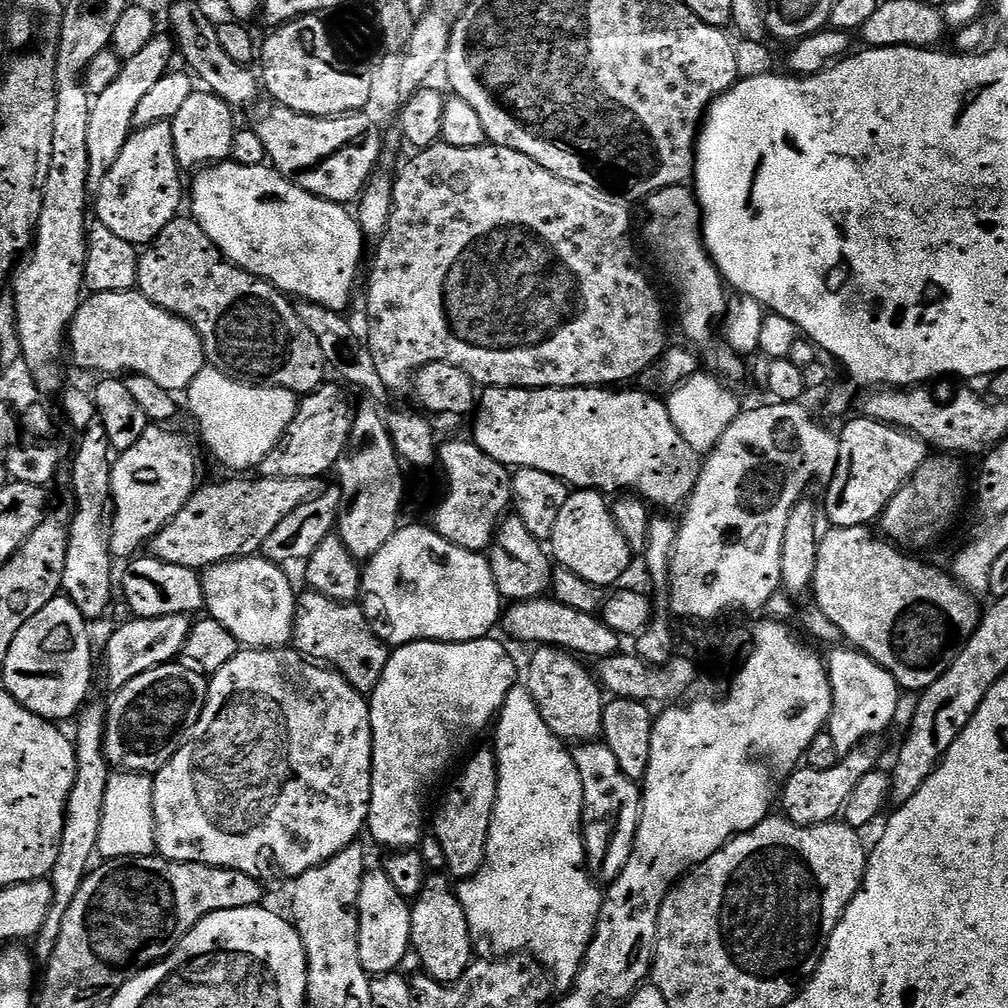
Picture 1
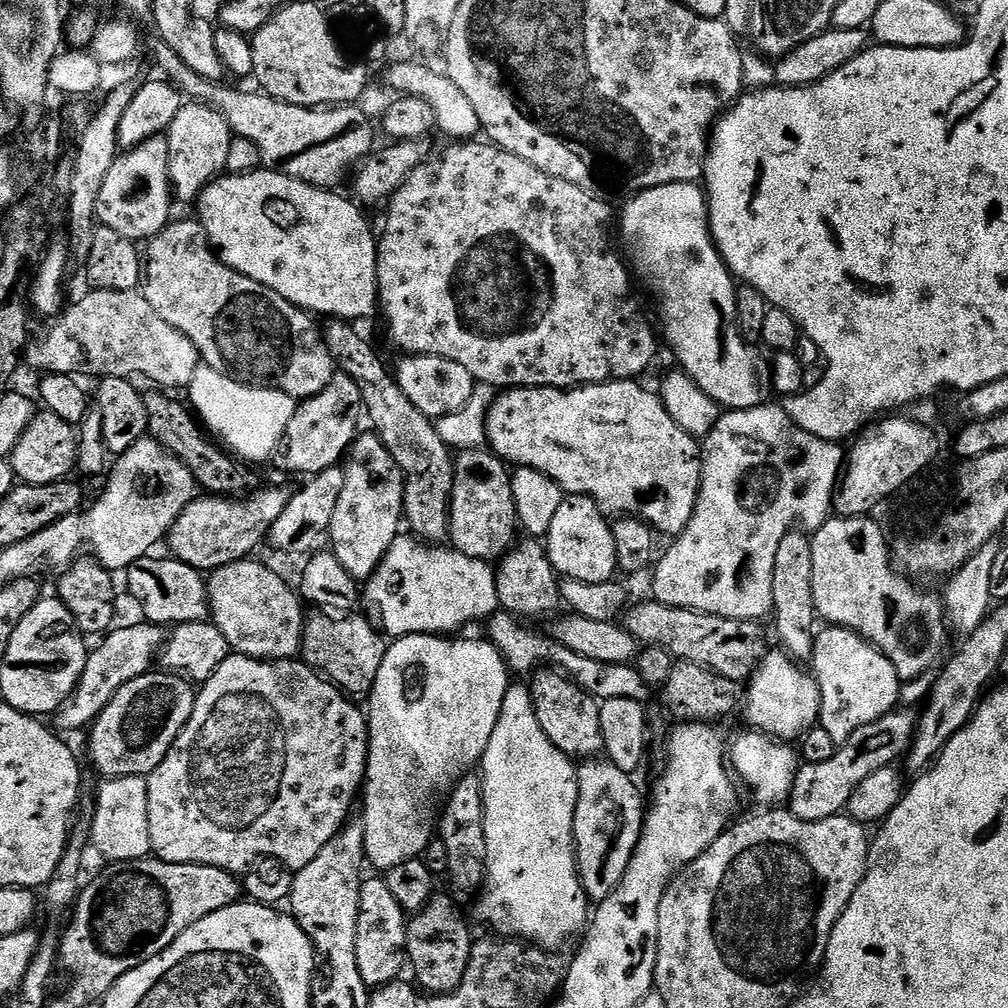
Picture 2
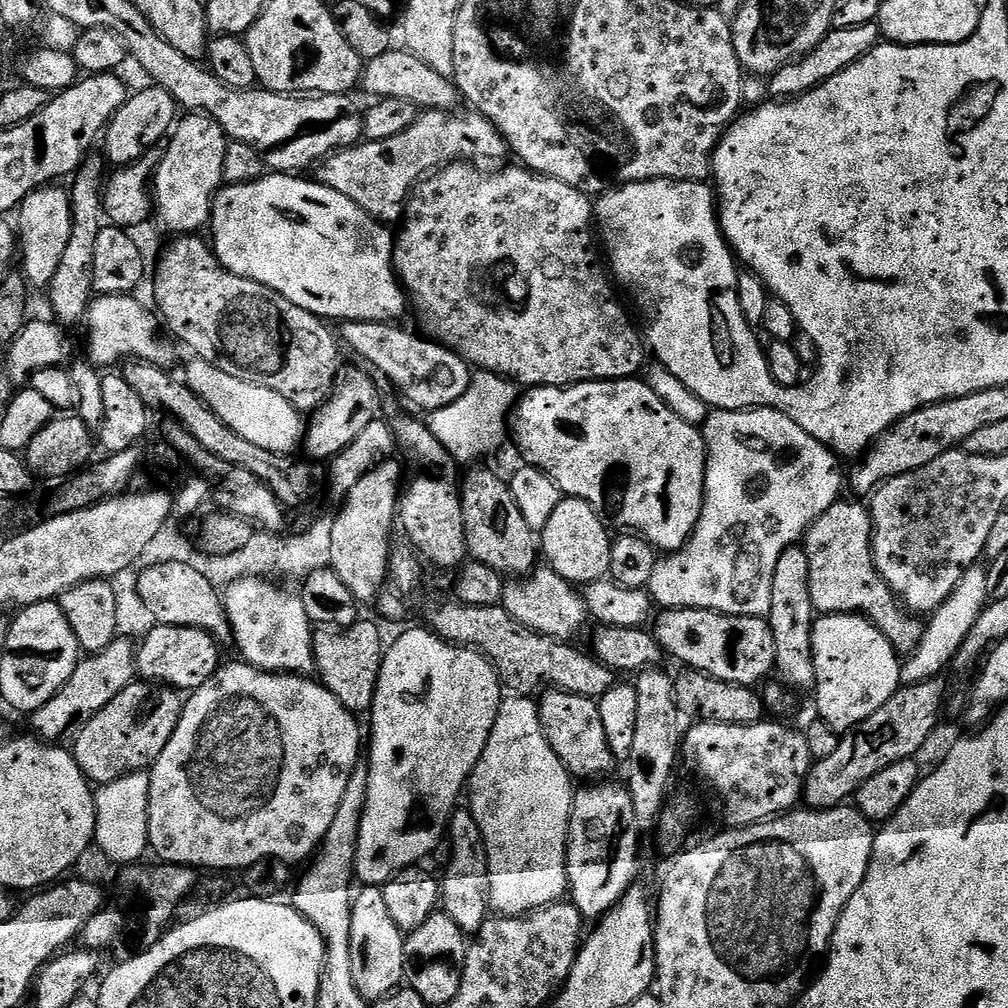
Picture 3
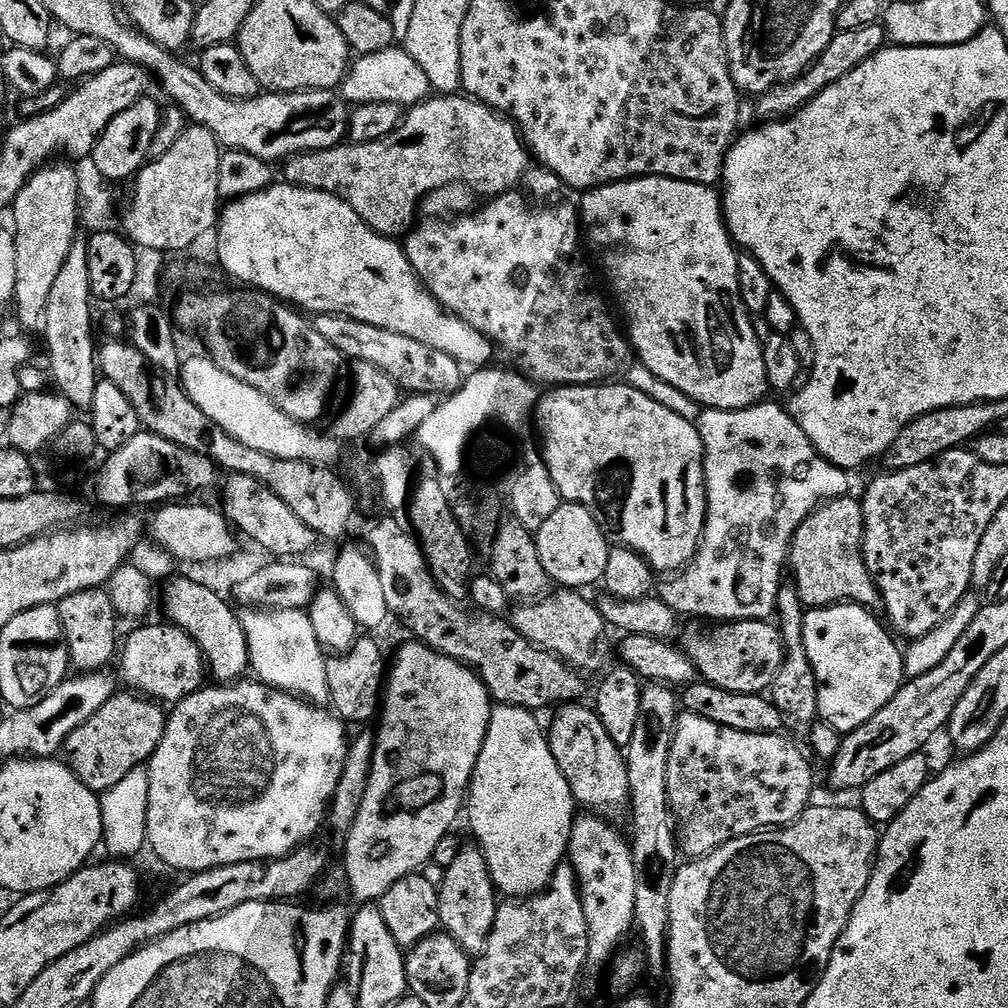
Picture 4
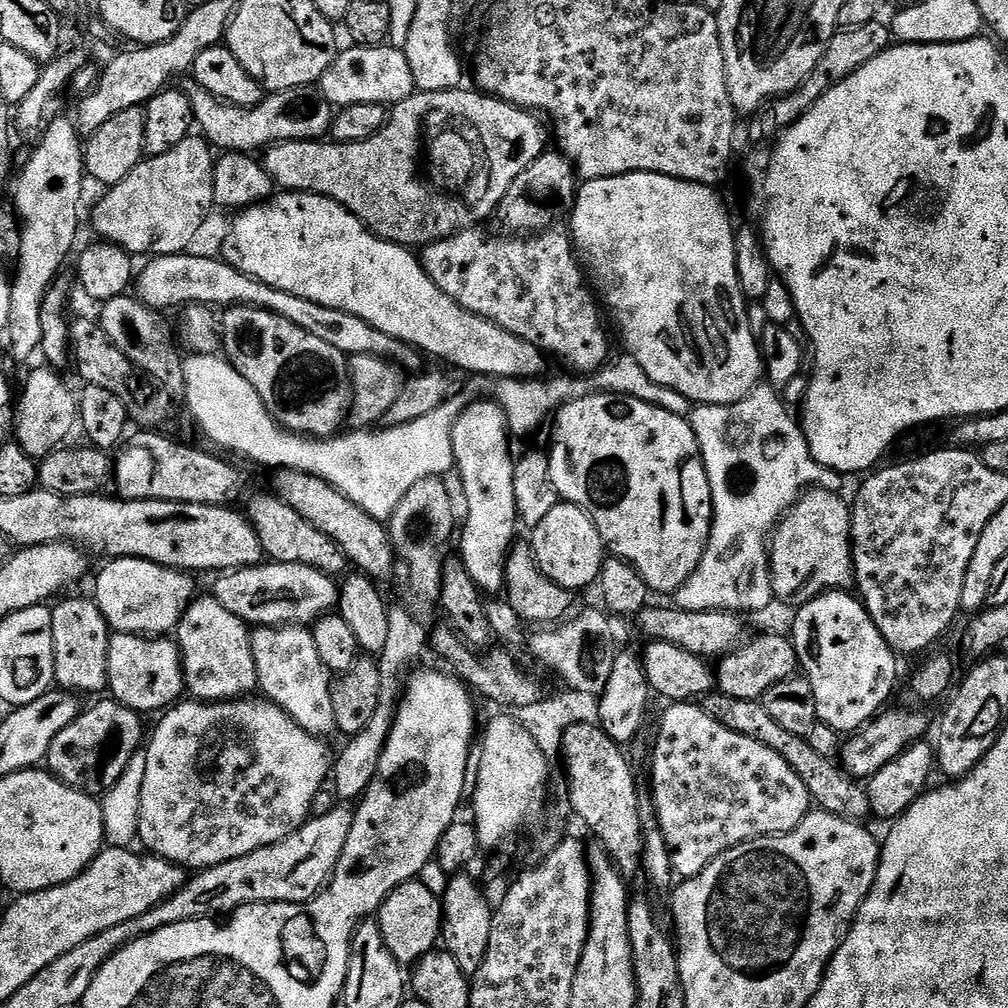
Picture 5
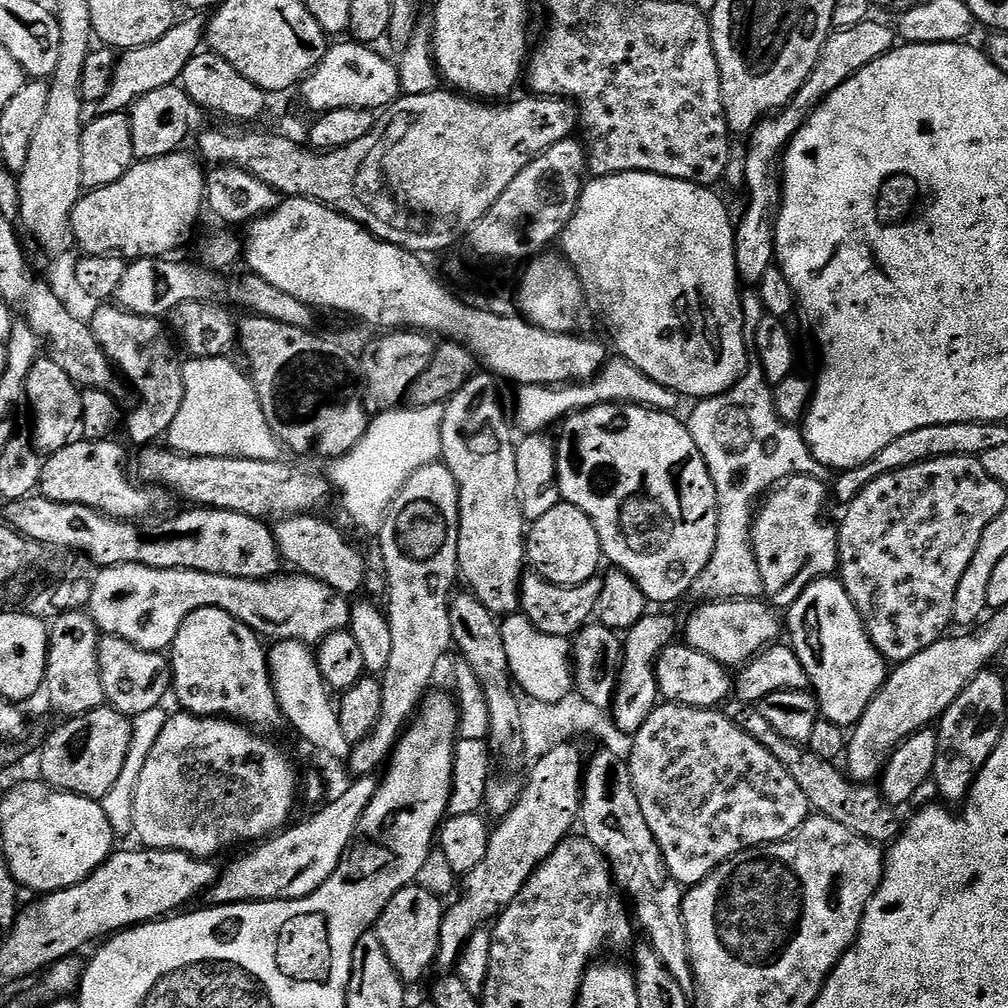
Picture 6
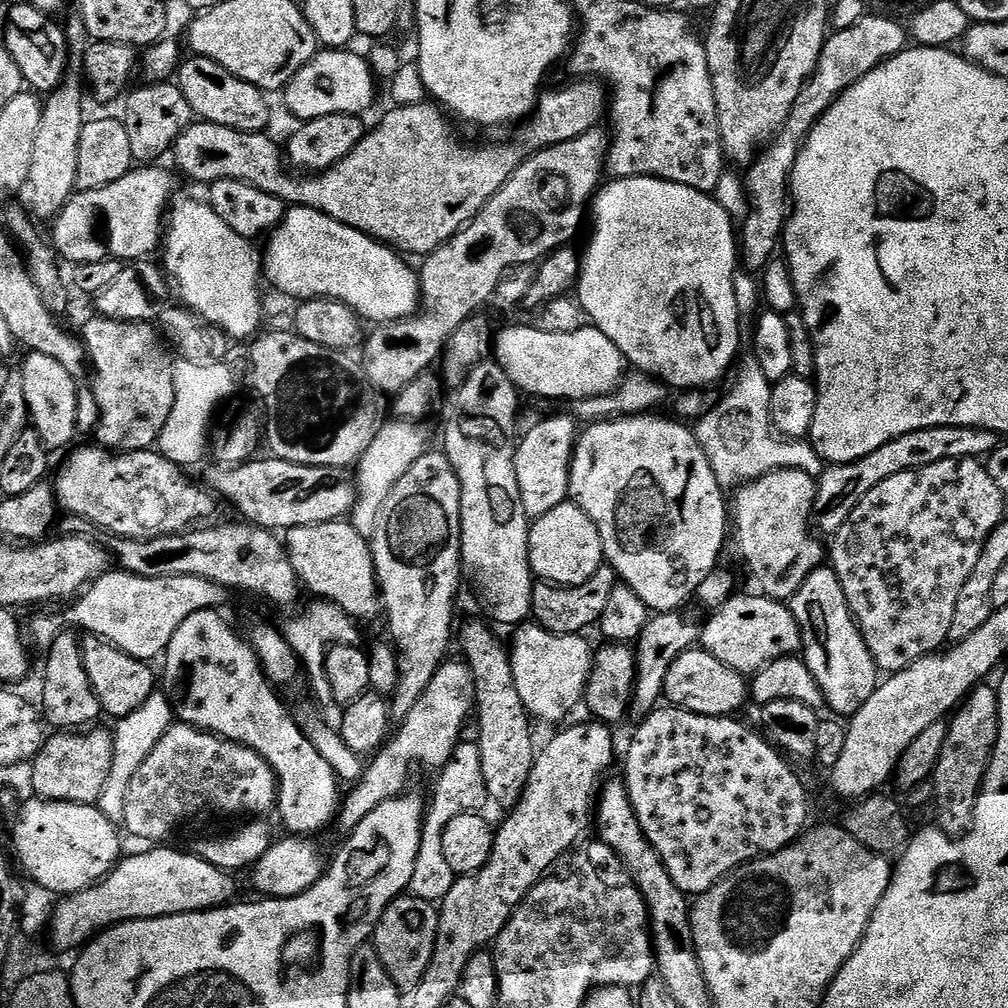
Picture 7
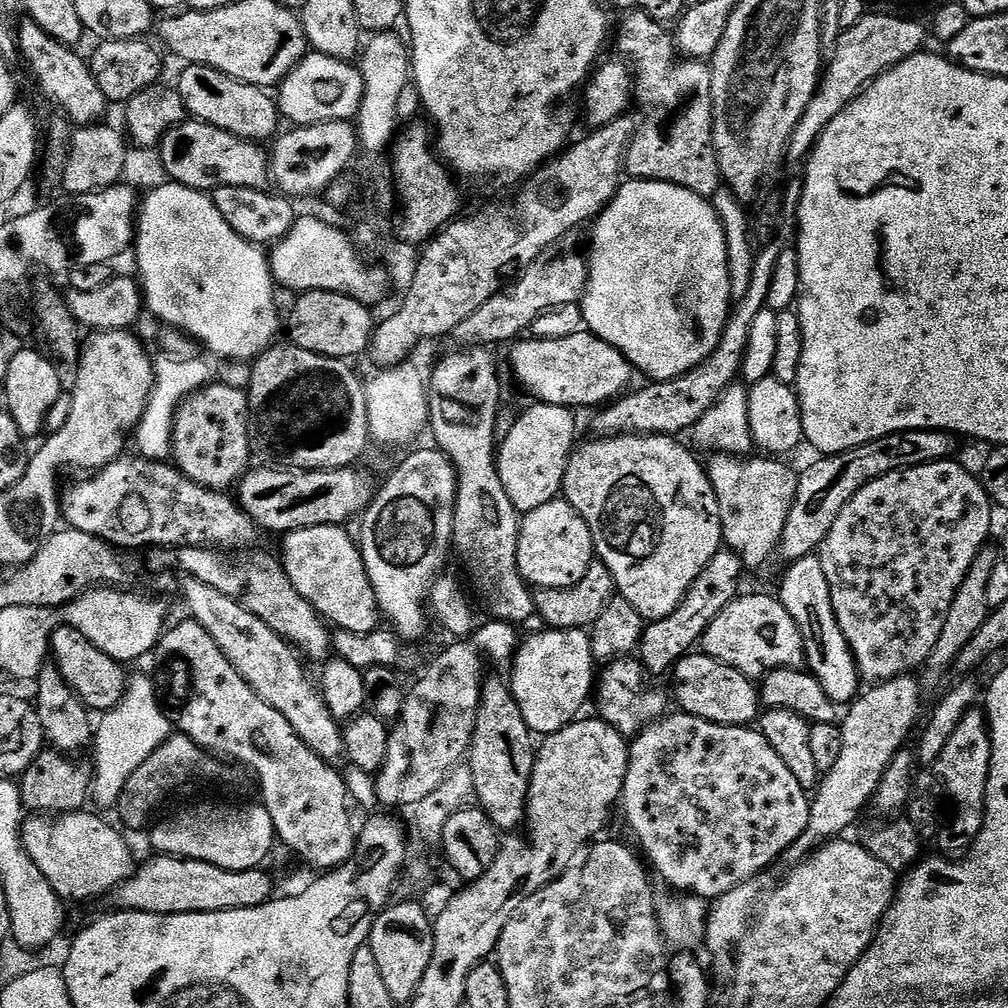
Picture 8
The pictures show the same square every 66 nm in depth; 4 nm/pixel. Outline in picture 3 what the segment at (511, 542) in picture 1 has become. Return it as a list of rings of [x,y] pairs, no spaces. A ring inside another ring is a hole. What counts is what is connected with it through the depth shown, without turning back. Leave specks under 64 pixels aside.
[[[537,566],[527,576],[509,579],[502,588],[502,605],[509,612],[510,618],[528,630],[558,641],[575,641],[584,623],[590,620],[581,593],[547,566]]]

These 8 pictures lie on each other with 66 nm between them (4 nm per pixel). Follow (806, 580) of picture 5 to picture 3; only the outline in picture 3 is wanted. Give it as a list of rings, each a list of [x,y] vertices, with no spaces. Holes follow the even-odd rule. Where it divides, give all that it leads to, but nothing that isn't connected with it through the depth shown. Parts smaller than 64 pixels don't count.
[[[837,502],[834,506],[830,506],[830,510],[826,510],[826,514],[822,514],[812,523],[802,540],[802,547],[810,566],[810,598],[812,599],[812,607],[820,614],[859,614],[863,616],[864,619],[869,620],[869,622],[892,643],[892,648],[897,654],[910,654],[920,645],[920,639],[923,637],[925,625],[923,623],[919,624],[919,622],[916,621],[919,619],[917,619],[915,615],[905,611],[900,601],[896,599],[895,594],[890,591],[886,586],[886,582],[876,572],[876,567],[872,561],[872,518],[869,509],[865,507],[865,505],[863,508],[860,504],[844,503],[845,502]]]

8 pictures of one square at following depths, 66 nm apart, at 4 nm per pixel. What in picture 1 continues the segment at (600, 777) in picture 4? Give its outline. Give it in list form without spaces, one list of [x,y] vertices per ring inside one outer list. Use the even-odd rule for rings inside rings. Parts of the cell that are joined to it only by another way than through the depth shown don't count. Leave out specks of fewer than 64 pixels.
[[[540,646],[528,660],[526,687],[530,698],[542,714],[542,722],[550,726],[552,733],[565,742],[592,742],[603,733],[605,693],[593,676],[589,665],[574,652],[555,646]]]

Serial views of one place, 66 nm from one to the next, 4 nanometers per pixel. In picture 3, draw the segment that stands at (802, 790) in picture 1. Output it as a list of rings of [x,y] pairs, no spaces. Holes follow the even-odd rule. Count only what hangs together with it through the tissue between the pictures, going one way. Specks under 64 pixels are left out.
[[[943,679],[924,680],[920,684],[909,684],[901,687],[899,692],[894,693],[886,702],[886,706],[879,708],[874,715],[866,718],[853,728],[850,732],[845,732],[838,742],[838,750],[830,754],[830,758],[822,758],[815,761],[804,780],[803,803],[812,810],[823,810],[826,808],[839,808],[845,802],[851,801],[859,790],[878,770],[886,770],[899,760],[913,759],[916,751],[927,742],[932,736],[932,731],[936,728],[936,723],[940,720],[940,711],[944,708],[944,684]]]

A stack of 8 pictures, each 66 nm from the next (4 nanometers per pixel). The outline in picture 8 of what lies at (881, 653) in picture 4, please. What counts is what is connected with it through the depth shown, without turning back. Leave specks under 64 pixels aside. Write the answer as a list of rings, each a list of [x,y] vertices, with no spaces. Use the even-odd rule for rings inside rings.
[[[819,555],[804,556],[789,563],[787,568],[788,573],[780,584],[778,599],[800,628],[807,667],[818,678],[818,682],[822,682],[822,690],[826,690],[826,694],[836,705],[851,705],[861,691],[862,677],[854,654],[846,642],[846,634],[842,634],[838,626],[838,618],[834,614],[830,598],[830,586],[826,582],[826,574],[822,574]]]

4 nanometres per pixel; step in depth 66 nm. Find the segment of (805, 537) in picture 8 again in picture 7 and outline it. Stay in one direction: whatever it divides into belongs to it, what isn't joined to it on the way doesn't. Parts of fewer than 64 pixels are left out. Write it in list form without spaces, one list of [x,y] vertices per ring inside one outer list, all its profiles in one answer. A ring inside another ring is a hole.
[[[930,426],[922,430],[910,430],[910,434],[902,434],[886,442],[886,446],[878,446],[878,450],[874,450],[874,454],[866,454],[866,458],[845,464],[828,464],[816,482],[811,523],[827,534],[835,534],[846,522],[854,506],[858,506],[858,502],[862,502],[862,498],[866,498],[874,486],[886,482],[886,478],[894,478],[894,474],[918,470],[922,466],[934,466],[934,462],[987,458],[1001,443],[999,432],[970,426]]]

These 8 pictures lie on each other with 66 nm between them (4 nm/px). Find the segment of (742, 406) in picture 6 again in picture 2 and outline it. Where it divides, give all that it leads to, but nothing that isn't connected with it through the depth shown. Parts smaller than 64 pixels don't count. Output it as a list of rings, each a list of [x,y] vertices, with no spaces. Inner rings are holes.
[[[744,406],[741,412],[728,412],[725,411],[721,415],[720,419],[716,421],[715,426],[708,431],[707,436],[703,437],[702,440],[702,463],[704,469],[700,475],[700,493],[696,499],[696,505],[694,506],[694,514],[690,518],[690,522],[680,532],[679,536],[675,537],[671,541],[672,544],[668,549],[663,549],[662,555],[655,561],[654,571],[651,573],[652,576],[652,592],[651,595],[658,601],[659,604],[665,604],[666,606],[678,606],[679,608],[685,608],[686,610],[694,610],[695,612],[701,612],[702,614],[714,614],[715,616],[721,616],[722,618],[734,618],[735,620],[754,620],[757,622],[763,621],[763,616],[767,617],[772,610],[772,587],[774,586],[774,557],[778,554],[778,545],[782,543],[782,538],[786,533],[793,531],[799,525],[804,530],[815,530],[823,526],[823,524],[830,519],[833,515],[832,510],[832,491],[836,489],[836,481],[840,478],[842,471],[842,465],[846,459],[846,452],[839,443],[831,440],[823,440],[818,438],[814,434],[810,434],[806,430],[802,430],[794,421],[788,417],[788,413],[784,411],[783,407],[776,406],[776,408],[756,408],[760,406]]]

